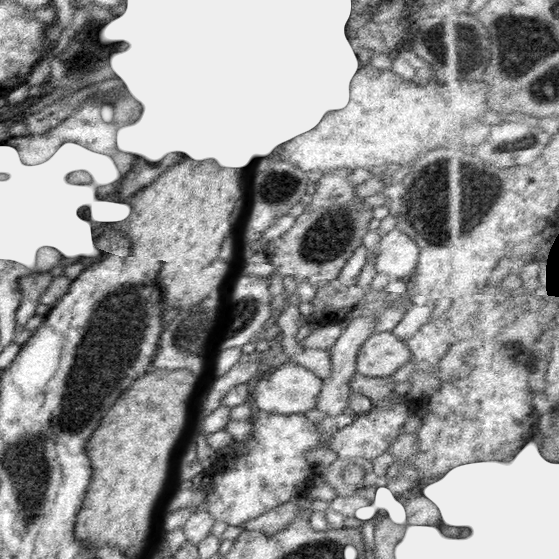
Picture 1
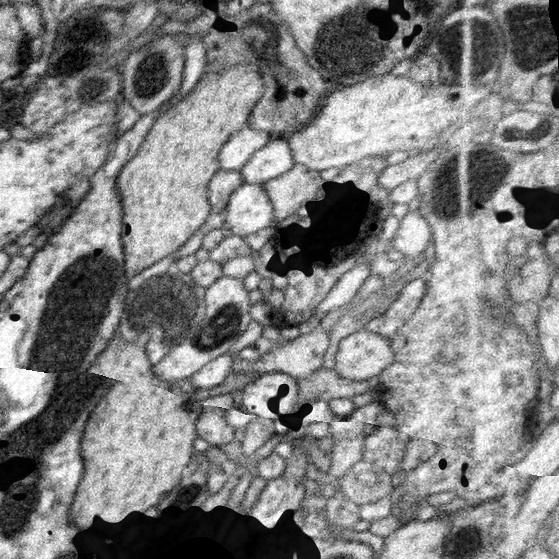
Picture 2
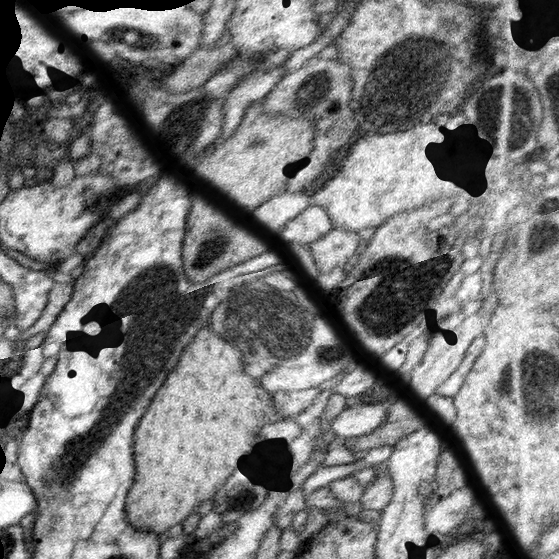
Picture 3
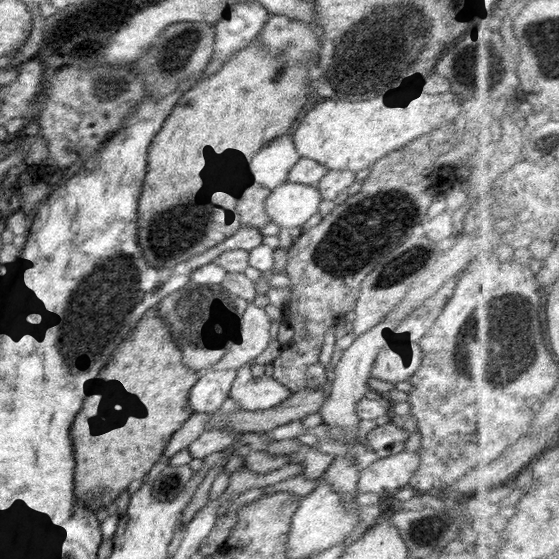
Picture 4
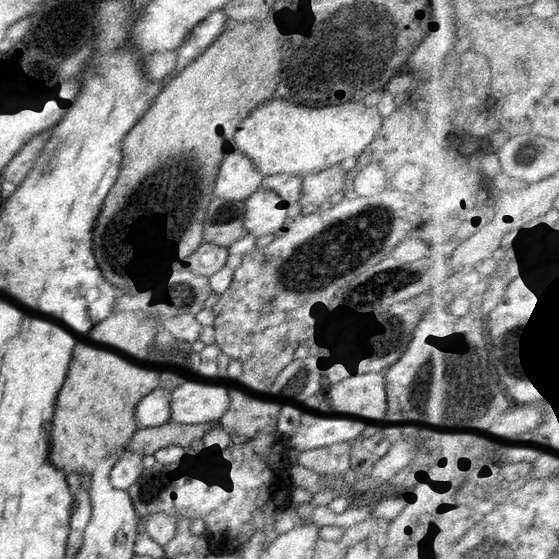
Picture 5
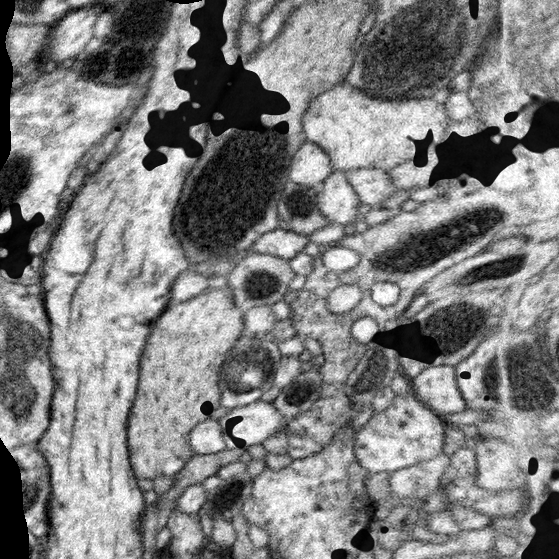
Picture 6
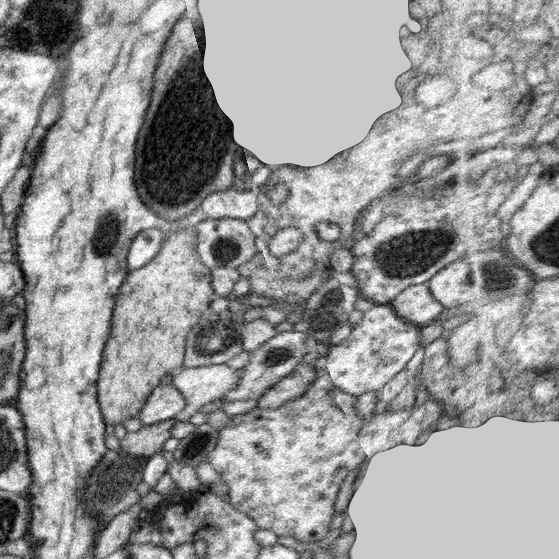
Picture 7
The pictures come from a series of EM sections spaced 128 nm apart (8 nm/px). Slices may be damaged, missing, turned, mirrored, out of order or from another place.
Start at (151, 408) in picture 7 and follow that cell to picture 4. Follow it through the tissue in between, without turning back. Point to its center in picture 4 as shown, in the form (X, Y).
(212, 391)

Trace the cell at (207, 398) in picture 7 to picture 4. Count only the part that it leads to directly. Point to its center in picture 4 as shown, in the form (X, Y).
(262, 393)

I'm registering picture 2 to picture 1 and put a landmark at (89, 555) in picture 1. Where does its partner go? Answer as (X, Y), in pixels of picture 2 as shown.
(71, 557)

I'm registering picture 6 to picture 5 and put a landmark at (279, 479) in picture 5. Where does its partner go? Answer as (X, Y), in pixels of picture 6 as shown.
(347, 498)

